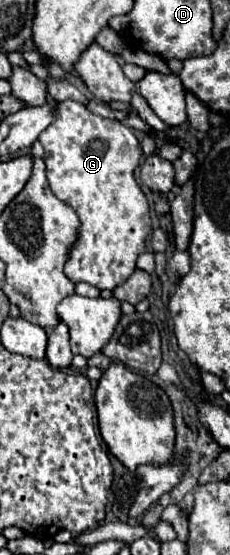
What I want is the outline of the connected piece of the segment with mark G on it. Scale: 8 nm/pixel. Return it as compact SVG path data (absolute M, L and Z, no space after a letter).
M63 100L59 102L57 118L47 126L47 130L41 132L39 142L45 148L47 180L51 192L61 202L69 204L81 220L79 242L71 250L71 256L65 264L65 276L73 282L87 282L99 290L115 290L131 276L131 272L135 272L137 256L147 250L145 240L151 234L149 204L135 180L135 168L139 166L141 158L141 146L135 134L121 122L101 118L75 100Z

